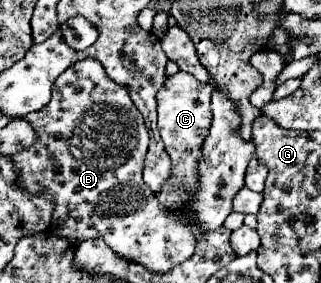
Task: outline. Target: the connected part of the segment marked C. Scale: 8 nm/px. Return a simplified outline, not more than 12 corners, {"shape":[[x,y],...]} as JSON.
{"shape":[[166,77],[158,129],[172,177],[166,207],[194,201],[196,161],[208,133],[210,83]]}

